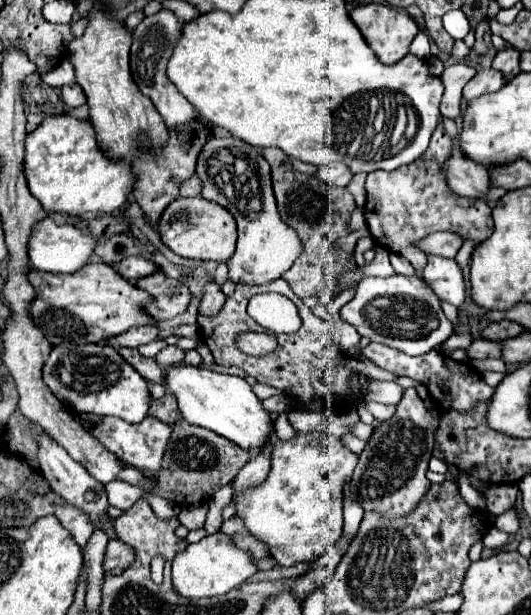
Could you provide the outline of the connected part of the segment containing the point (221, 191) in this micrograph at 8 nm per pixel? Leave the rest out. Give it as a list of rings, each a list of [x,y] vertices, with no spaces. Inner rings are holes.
[[[233,136],[231,138],[211,138],[205,146],[205,150],[201,150],[201,158],[197,160],[197,176],[203,180],[201,196],[205,200],[213,200],[213,202],[221,204],[237,220],[239,240],[237,240],[237,250],[235,250],[233,258],[229,258],[229,262],[227,262],[229,280],[233,284],[267,284],[267,282],[281,278],[293,266],[293,262],[301,254],[303,246],[301,246],[295,230],[279,218],[273,188],[271,188],[271,168],[267,164],[267,160],[261,156],[261,150],[257,150],[255,146],[249,146],[247,142],[241,142],[239,138],[233,138]]]

